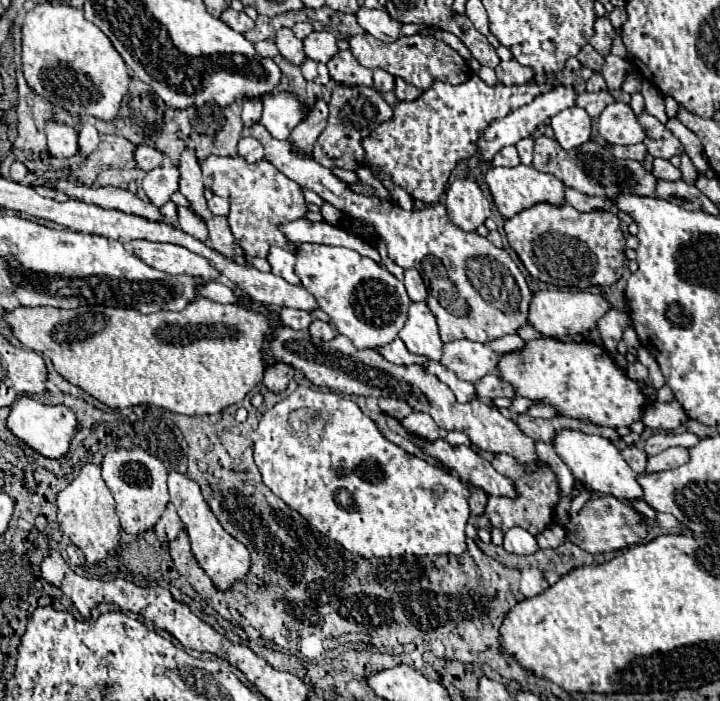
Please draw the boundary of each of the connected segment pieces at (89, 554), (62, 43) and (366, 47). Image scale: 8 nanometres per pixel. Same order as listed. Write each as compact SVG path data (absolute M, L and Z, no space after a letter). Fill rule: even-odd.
M85 464L71 484L57 494L57 520L67 538L85 554L87 562L99 562L119 542L119 520L115 514L115 500L101 478L101 468Z
M49 2L37 4L23 20L21 40L23 74L37 94L75 116L89 114L107 122L117 116L129 84L125 62L111 40L95 24L85 20L79 8Z
M359 34L359 36L353 36L349 40L349 44L351 44L351 52L359 60L359 64L363 64L365 68L371 68L371 70L381 68L395 78L403 78L407 84L413 84L421 92L431 88L431 84L435 80L455 86L455 84L467 82L471 76L471 70L465 64L465 60L449 44L435 40L433 36L415 34L415 36L399 38L395 42L383 42L383 40L375 40L371 34Z

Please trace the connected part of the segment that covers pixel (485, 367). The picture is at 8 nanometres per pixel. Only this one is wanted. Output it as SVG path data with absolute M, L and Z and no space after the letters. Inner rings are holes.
M455 340L445 344L441 364L453 370L461 380L479 382L483 376L499 372L499 354L481 342Z

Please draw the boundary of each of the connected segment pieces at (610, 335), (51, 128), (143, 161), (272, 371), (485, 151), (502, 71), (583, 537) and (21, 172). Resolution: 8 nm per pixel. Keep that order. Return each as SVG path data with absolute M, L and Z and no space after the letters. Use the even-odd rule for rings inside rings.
M609 310L599 322L597 322L597 330L605 342L605 348L609 352L617 350L617 344L621 340L621 334L625 328L629 328L633 322L629 318L627 312L619 312L619 310Z
M47 120L45 122L45 136L47 136L49 152L57 158L71 158L79 150L77 132L67 124L61 124L57 120Z
M137 146L135 150L135 160L137 160L137 168L141 170L153 170L153 168L159 168L161 166L161 160L163 160L163 152L159 152L157 148L151 148L151 146Z
M283 362L269 364L263 374L263 384L273 392L283 392L287 388L289 380L293 378L293 372L295 372L295 368L291 368L289 364L283 364Z
M555 86L551 92L547 94L541 94L537 96L531 104L527 106L521 106L513 112L509 112L505 118L499 118L499 120L493 120L481 134L481 138L477 140L477 154L481 156L481 162L491 162L493 156L505 148L505 146L511 146L511 144L517 144L521 138L527 138L533 134L533 130L545 122L547 118L553 118L557 112L565 110L565 108L571 108L575 106L575 90L571 86Z
M509 60L509 62L501 62L497 68L497 78L501 84L505 86L513 86L513 84L525 84L533 80L533 68L529 66L521 66L517 60Z
M597 496L587 500L577 514L569 516L569 522L565 524L565 534L567 540L577 544L581 550L589 554L601 554L641 544L647 536L647 522L637 510L629 506L629 502L617 500L615 496Z
M15 160L13 164L11 164L11 174L9 174L9 178L13 180L13 182L23 182L25 180L25 176L27 176L27 166L23 164L23 162L19 162L19 160Z

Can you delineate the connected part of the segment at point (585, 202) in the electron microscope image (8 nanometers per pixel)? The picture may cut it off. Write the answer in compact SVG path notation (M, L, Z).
M573 188L565 190L565 204L577 208L579 212L591 212L591 210L601 210L601 208L611 208L611 204L605 198L587 196L587 194L577 192Z

